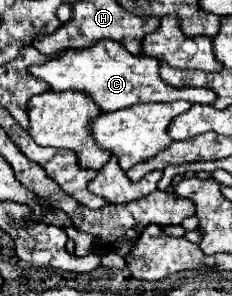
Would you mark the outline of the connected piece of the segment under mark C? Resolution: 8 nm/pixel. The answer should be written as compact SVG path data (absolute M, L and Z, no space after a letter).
M104 39L86 49L68 49L58 61L48 61L44 65L32 65L30 73L46 81L54 91L84 91L88 93L102 111L118 111L140 103L166 103L166 101L190 101L190 103L208 103L216 101L216 93L208 89L190 89L190 87L170 87L160 77L160 63L154 57L134 57L116 41Z

